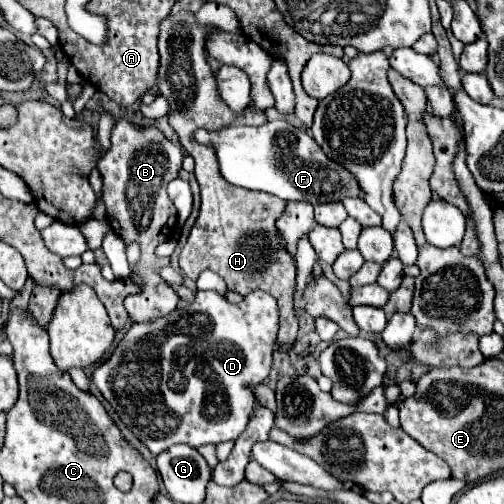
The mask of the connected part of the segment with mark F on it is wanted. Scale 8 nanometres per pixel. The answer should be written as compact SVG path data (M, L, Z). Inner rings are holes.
M274 120L258 128L236 124L220 132L200 130L194 136L202 144L214 144L220 174L234 186L268 192L282 200L304 200L310 204L342 202L346 196L364 196L356 176L330 160L306 128L296 128L288 120Z

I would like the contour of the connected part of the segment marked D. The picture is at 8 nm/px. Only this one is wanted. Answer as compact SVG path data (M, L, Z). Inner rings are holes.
M214 290L198 292L194 302L182 304L174 312L160 316L154 322L134 322L112 354L92 370L90 380L96 384L104 400L114 408L120 420L154 456L182 442L192 448L220 444L236 440L246 430L256 406L254 388L270 374L276 334L278 304L272 294L254 290L244 296L242 302L232 304Z

